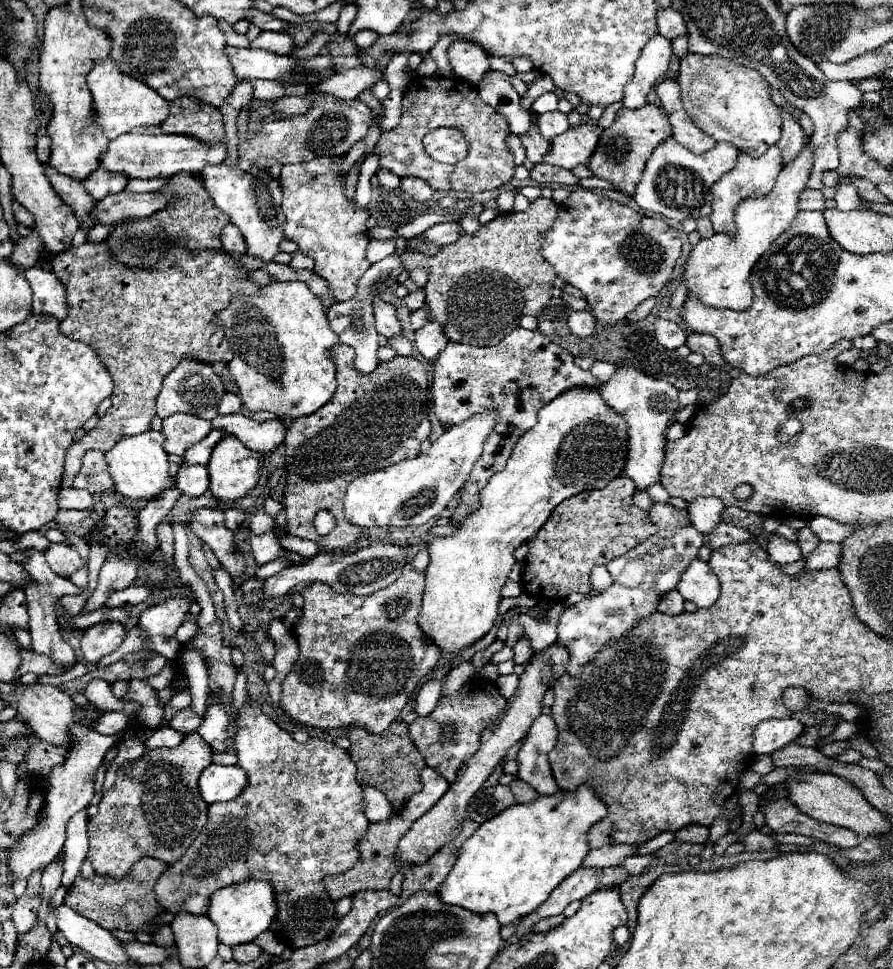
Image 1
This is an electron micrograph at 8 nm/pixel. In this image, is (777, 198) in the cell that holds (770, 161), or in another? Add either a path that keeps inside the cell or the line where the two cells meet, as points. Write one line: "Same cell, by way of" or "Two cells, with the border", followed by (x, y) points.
Two cells, with the border (736, 234), (737, 229), (734, 217), (738, 205), (752, 197), (764, 198), (772, 191), (778, 175), (783, 169), (783, 165)

